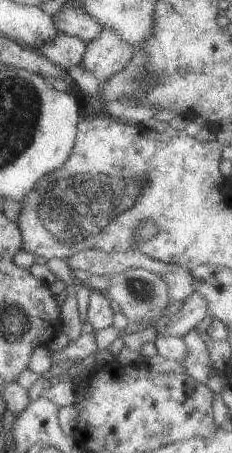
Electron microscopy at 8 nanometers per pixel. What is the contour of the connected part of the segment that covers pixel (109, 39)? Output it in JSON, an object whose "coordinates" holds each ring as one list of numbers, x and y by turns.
{"coordinates":[[103,28,97,38,86,45,81,66,91,72,100,83,107,82,129,64,135,53,136,49,117,32]]}

